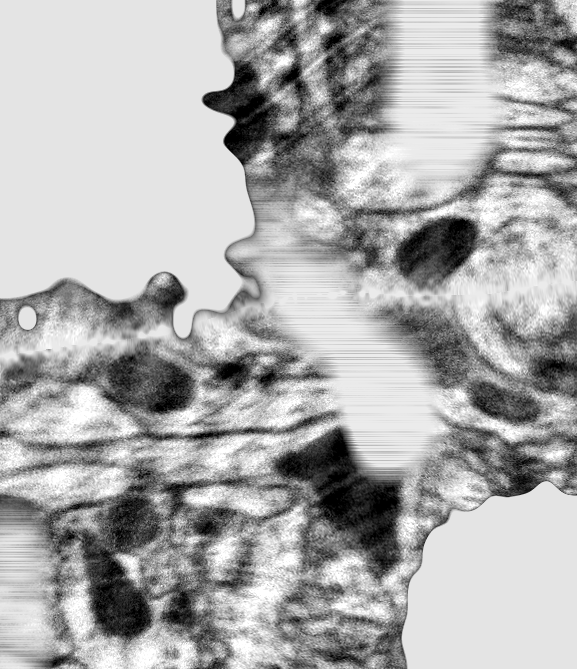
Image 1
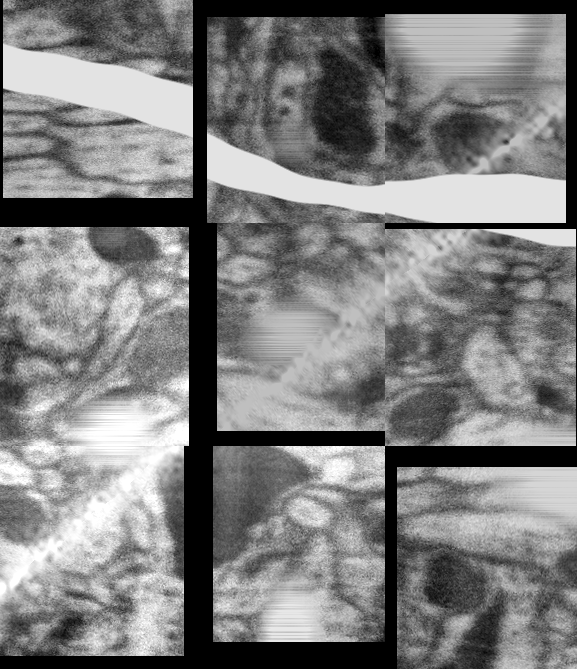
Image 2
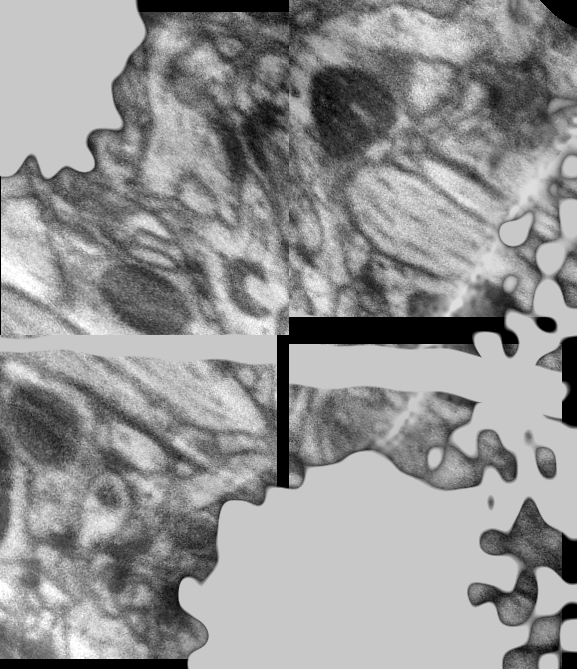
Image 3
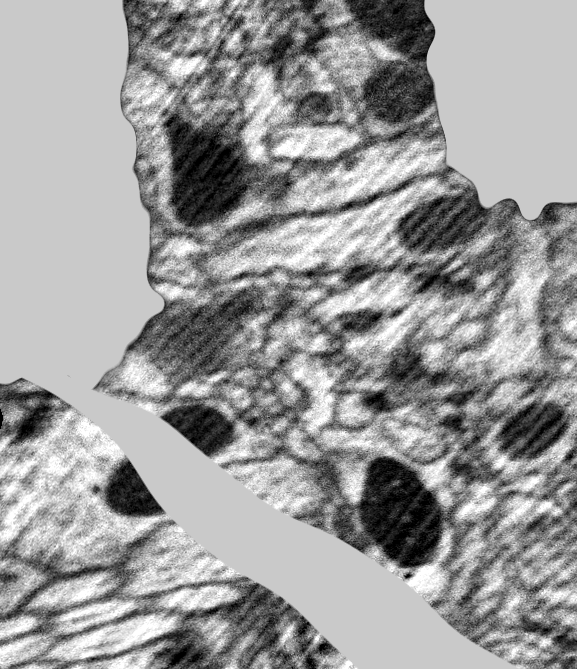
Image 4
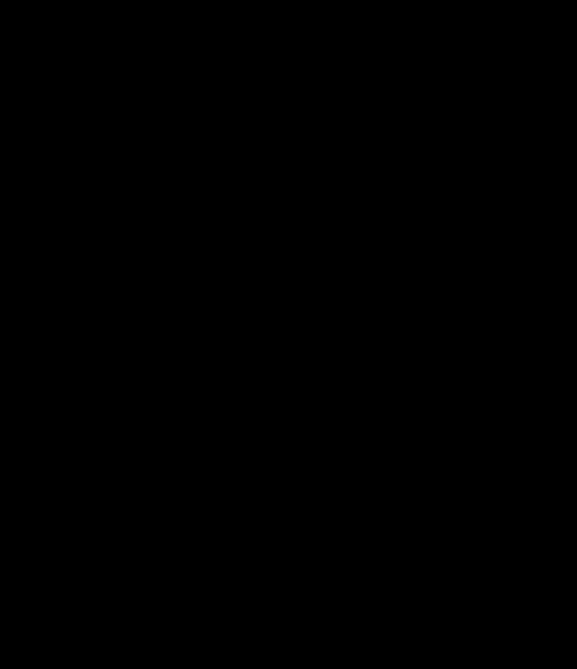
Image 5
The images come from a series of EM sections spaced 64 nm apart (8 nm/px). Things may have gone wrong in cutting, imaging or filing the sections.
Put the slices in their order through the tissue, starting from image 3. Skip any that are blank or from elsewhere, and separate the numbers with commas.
3, 4, 1, 2

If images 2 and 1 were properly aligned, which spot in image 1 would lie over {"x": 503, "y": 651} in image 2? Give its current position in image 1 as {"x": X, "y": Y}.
{"x": 89, "y": 586}

